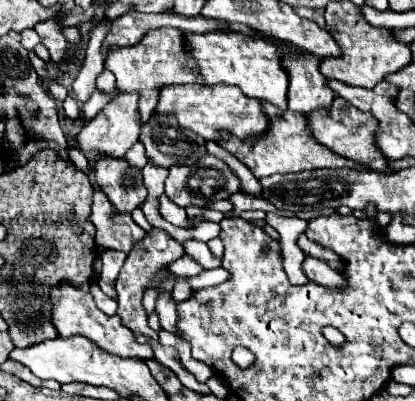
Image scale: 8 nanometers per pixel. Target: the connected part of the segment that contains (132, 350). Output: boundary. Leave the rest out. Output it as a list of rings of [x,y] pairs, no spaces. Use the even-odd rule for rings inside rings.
[[[61,286],[55,288],[53,294],[53,326],[57,328],[59,336],[69,338],[69,336],[85,336],[89,338],[95,346],[99,346],[101,350],[121,356],[121,358],[135,358],[135,360],[153,360],[153,350],[149,344],[139,344],[135,340],[135,334],[121,326],[121,320],[117,316],[107,316],[103,314],[95,302],[93,296],[89,292],[81,292],[73,286]]]

